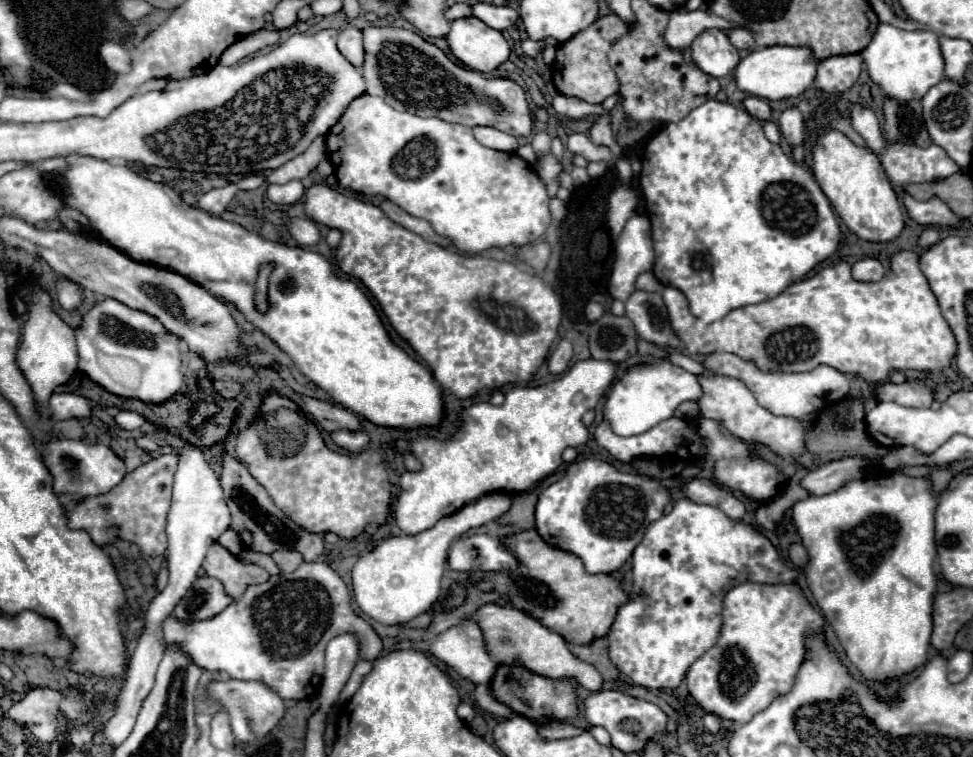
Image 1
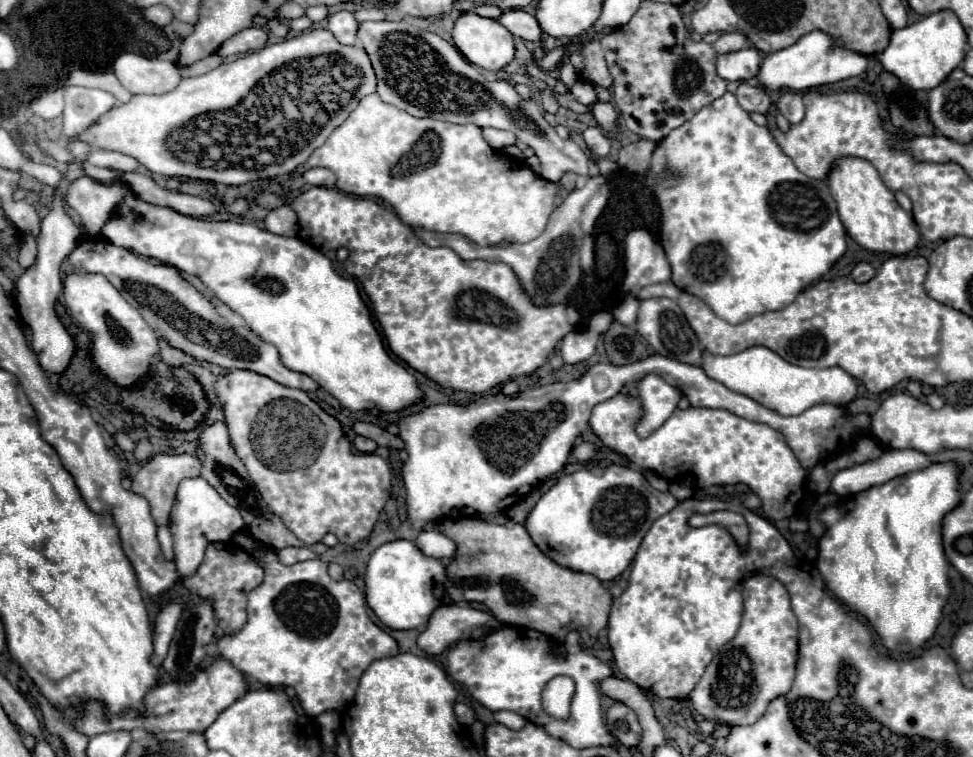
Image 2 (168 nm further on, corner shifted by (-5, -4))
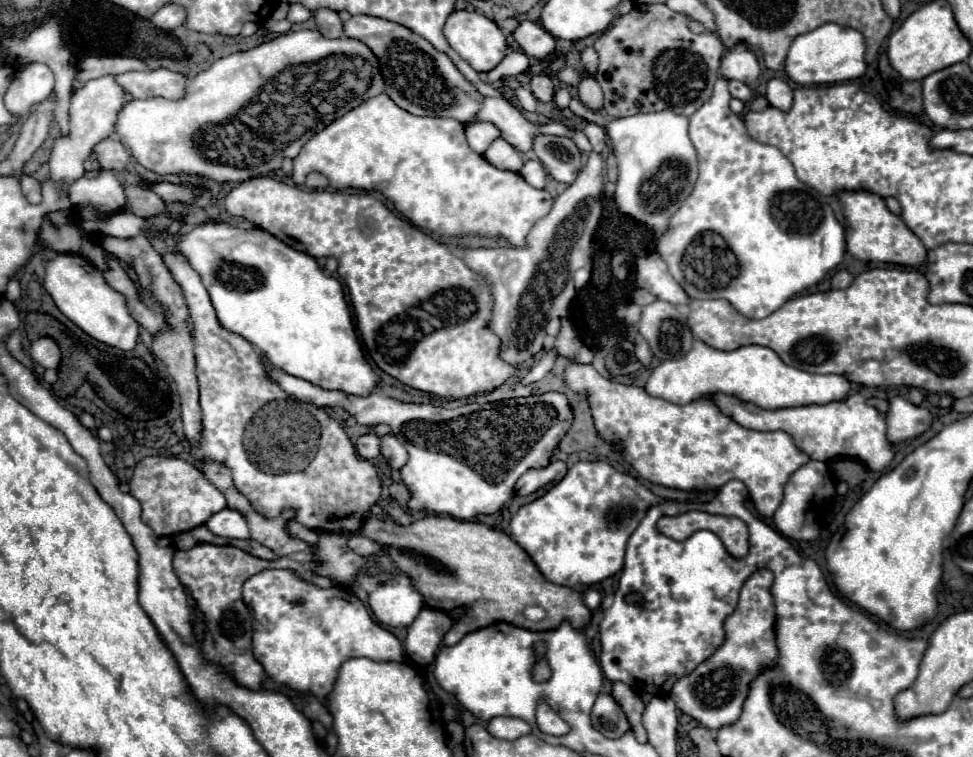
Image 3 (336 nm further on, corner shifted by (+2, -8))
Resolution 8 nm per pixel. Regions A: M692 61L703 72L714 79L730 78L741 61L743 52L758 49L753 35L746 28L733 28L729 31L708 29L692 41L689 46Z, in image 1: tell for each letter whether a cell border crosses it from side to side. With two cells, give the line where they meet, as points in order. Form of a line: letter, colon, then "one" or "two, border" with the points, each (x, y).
A: two, border (727, 31), (728, 40), (742, 52)

